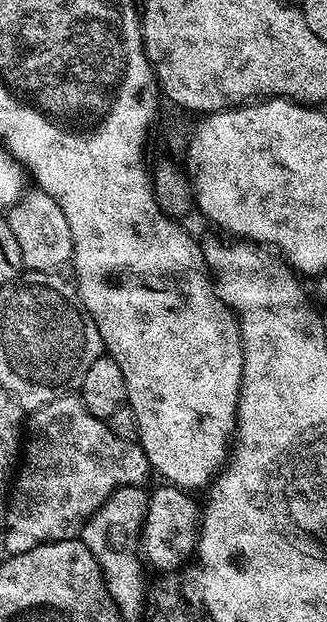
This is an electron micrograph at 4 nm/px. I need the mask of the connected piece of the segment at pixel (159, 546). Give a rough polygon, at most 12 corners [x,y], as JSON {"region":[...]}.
{"region":[[160,484],[139,532],[146,564],[167,573],[192,560],[201,509]]}

